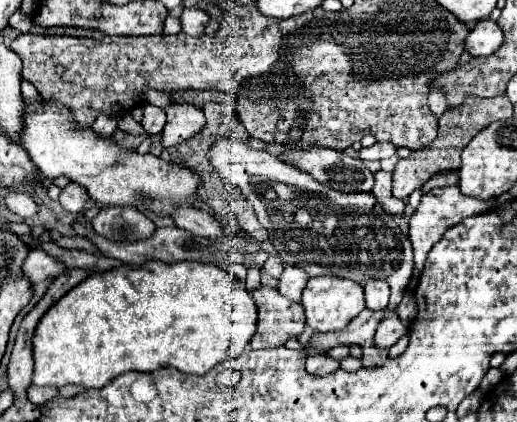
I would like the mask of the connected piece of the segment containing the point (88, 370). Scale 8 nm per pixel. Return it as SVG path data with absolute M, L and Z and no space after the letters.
M152 260L144 266L131 266L124 264L120 268L112 268L110 272L94 272L90 274L82 284L74 286L74 290L70 290L70 294L66 294L66 298L58 300L40 320L40 324L36 326L36 334L32 338L34 344L34 376L32 376L32 384L30 386L52 386L52 388L62 388L66 384L78 384L84 388L102 388L104 384L108 384L110 380L114 380L116 376L124 374L124 372L152 372L158 368L178 368L180 372L186 374L206 374L210 372L216 364L220 364L226 358L234 358L240 356L246 346L250 344L252 336L256 334L256 324L258 324L258 308L254 306L252 296L246 292L244 282L240 282L232 272L222 270L218 266L212 264L202 264L202 262L176 262L176 264L162 264Z

